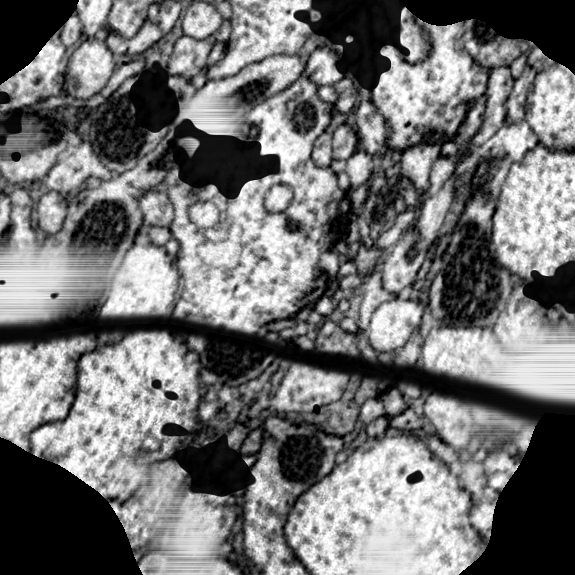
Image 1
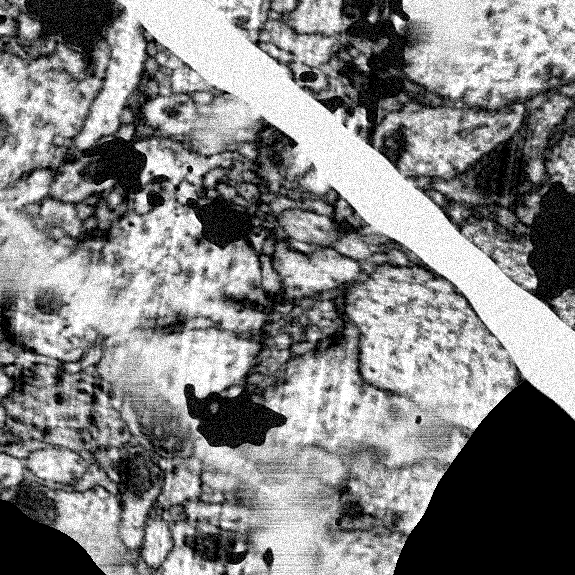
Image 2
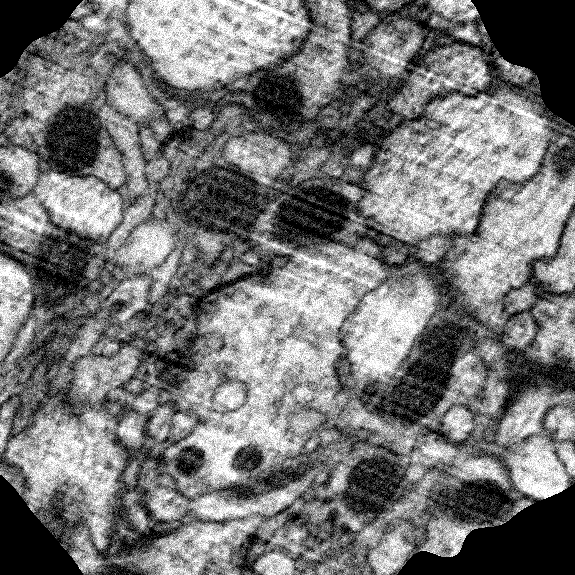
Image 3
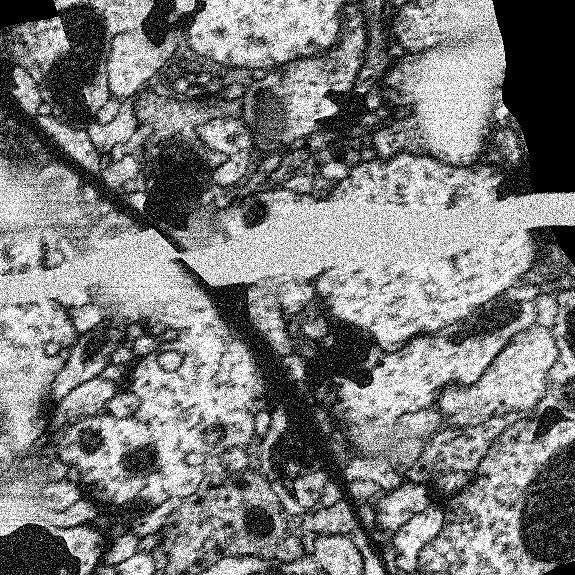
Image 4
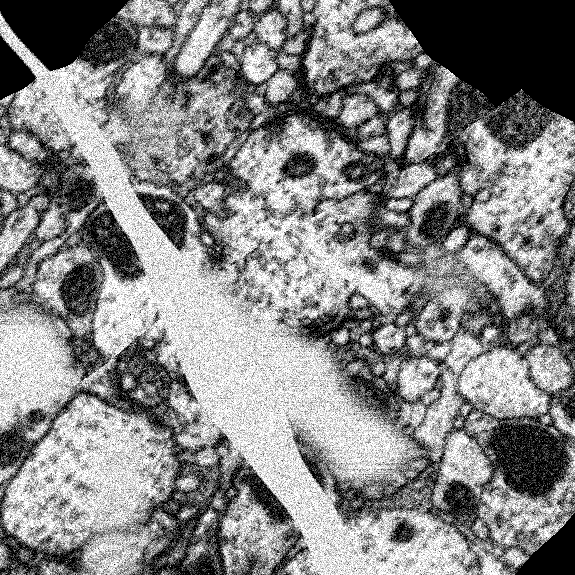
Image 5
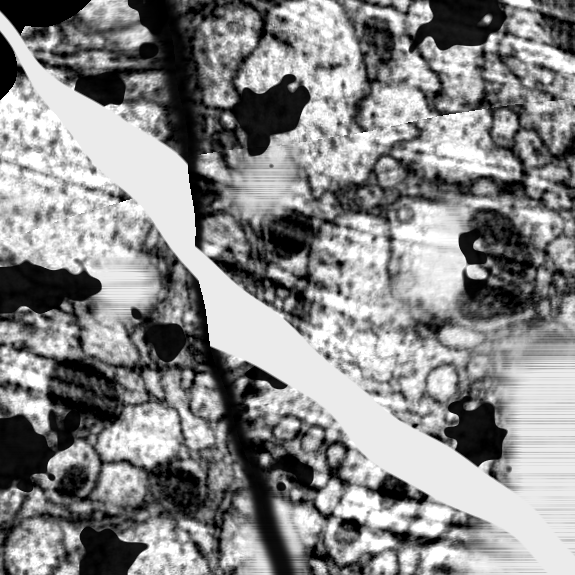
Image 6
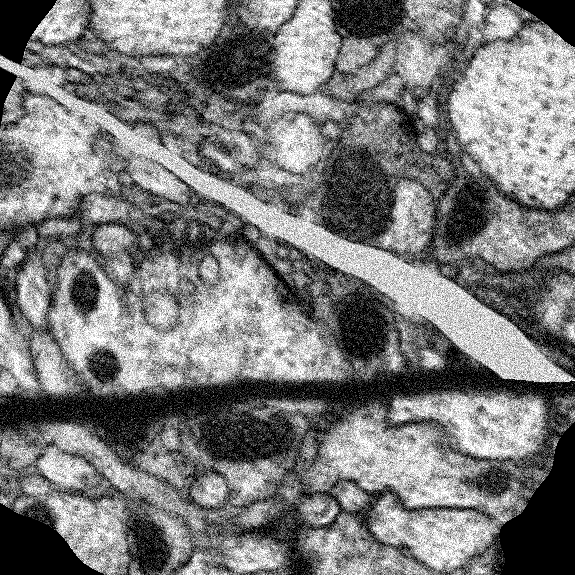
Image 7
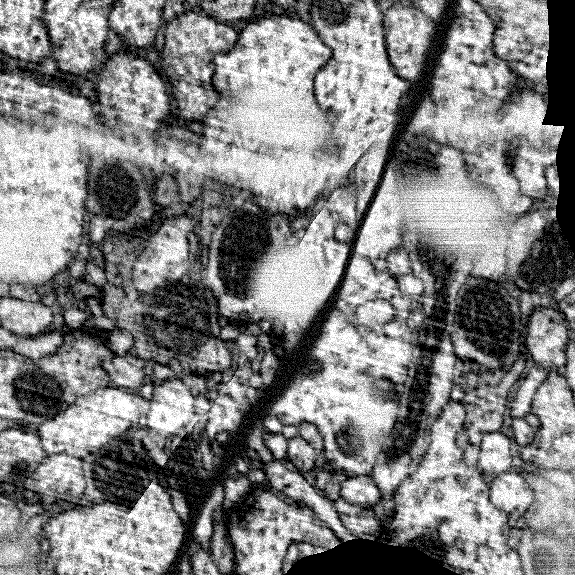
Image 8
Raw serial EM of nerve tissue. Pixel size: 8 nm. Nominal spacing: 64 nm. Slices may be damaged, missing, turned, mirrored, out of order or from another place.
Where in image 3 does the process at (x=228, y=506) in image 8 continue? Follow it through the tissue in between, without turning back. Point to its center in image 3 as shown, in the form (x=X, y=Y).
(x=94, y=379)

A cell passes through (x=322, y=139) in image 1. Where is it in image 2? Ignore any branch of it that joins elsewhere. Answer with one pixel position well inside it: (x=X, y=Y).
(x=61, y=248)

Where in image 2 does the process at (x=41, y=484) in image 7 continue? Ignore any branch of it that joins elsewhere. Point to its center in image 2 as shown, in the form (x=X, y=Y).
(x=8, y=471)

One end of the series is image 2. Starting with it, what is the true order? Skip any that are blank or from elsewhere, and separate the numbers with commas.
2, 5, 4, 6, 7, 3, 1, 8

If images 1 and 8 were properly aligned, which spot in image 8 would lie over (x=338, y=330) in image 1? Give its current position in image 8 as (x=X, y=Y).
(x=213, y=365)

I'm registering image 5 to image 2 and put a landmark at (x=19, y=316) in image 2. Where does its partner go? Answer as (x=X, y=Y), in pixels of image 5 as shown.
(x=305, y=129)

